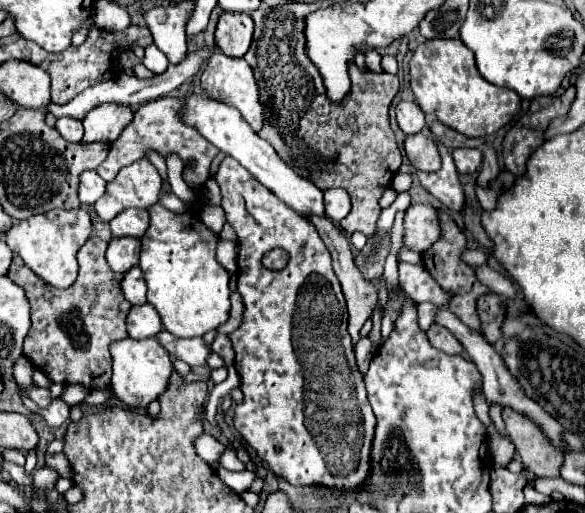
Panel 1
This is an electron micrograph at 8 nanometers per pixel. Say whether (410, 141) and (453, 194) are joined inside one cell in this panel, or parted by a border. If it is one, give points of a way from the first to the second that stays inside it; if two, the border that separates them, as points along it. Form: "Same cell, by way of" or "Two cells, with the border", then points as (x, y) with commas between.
Two cells, with the border (420, 171), (436, 172), (441, 167), (441, 157), (439, 156), (439, 151), (437, 150), (436, 143)

